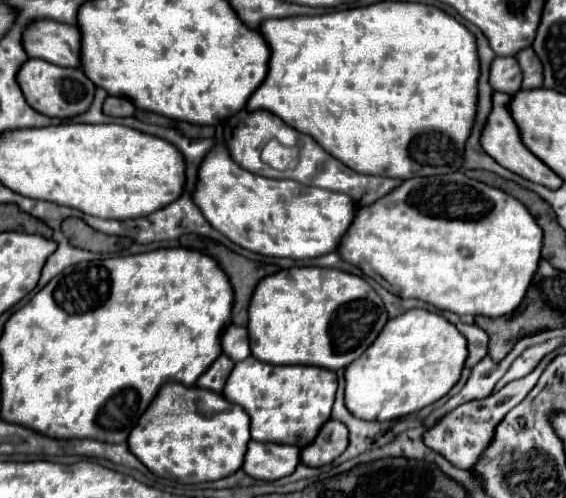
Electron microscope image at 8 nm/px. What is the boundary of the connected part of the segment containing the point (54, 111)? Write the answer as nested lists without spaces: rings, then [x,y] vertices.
[[[29,58],[17,72],[17,84],[31,108],[51,118],[69,118],[75,114],[83,114],[95,94],[93,82],[81,72],[81,68],[63,68],[51,62],[43,62],[37,58]]]

